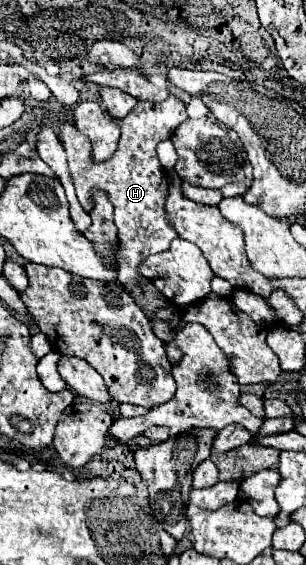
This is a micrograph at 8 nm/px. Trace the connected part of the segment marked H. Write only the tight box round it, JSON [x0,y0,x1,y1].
[59,95,187,305]

